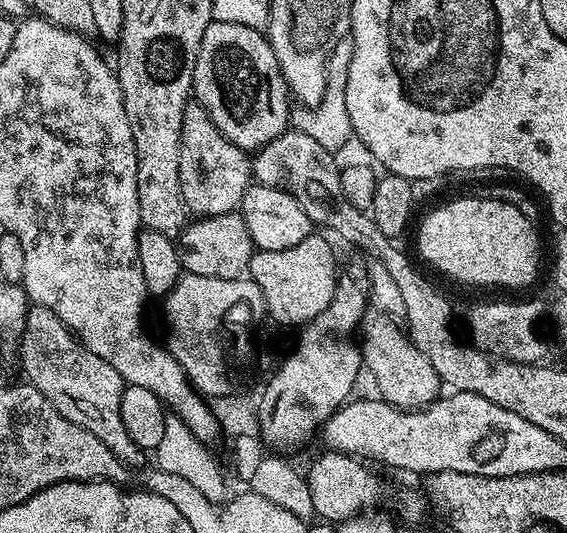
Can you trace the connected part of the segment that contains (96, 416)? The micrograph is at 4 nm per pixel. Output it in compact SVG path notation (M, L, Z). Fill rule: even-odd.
M31 307L16 356L22 359L28 383L40 390L40 394L44 394L68 422L76 422L76 426L84 426L88 434L96 434L96 438L100 438L100 442L104 442L127 469L134 470L145 462L147 453L128 438L128 430L124 430L124 422L120 419L120 398L124 387L120 374L116 374L104 358L96 358L92 350L75 340L52 310Z

